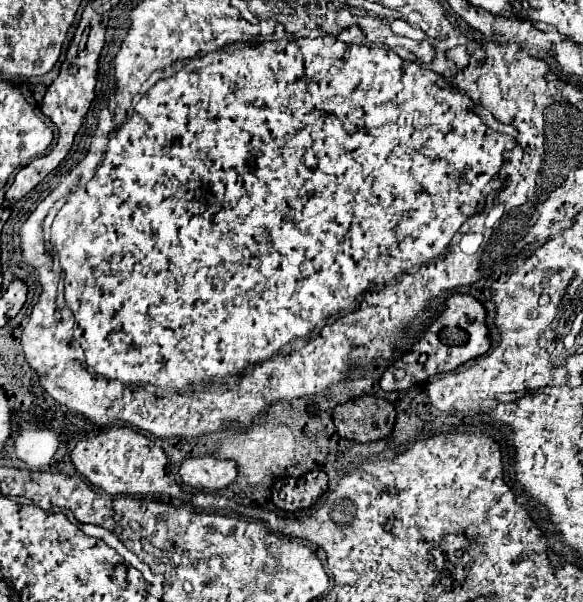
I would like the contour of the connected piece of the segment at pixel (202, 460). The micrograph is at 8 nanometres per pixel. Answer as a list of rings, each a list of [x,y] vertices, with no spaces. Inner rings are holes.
[[[192,457],[182,463],[180,477],[186,485],[198,491],[212,493],[226,489],[238,477],[238,467],[234,461],[220,461],[214,457]]]

